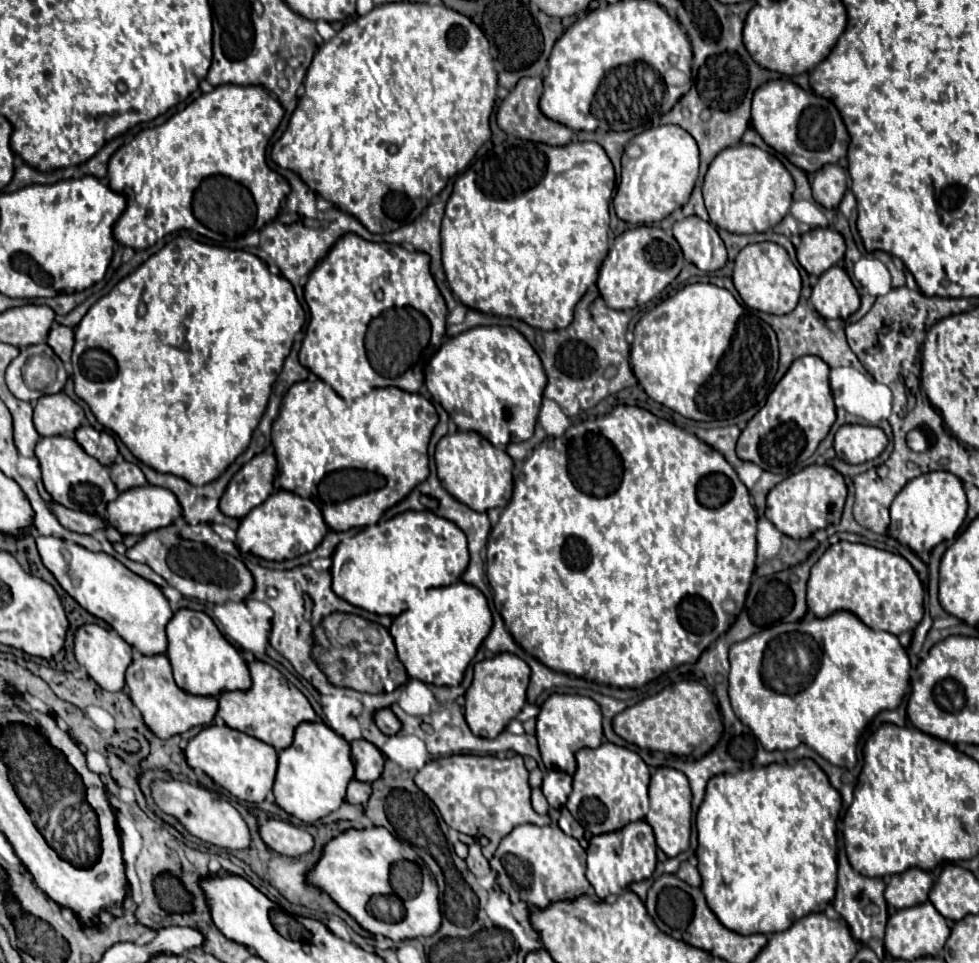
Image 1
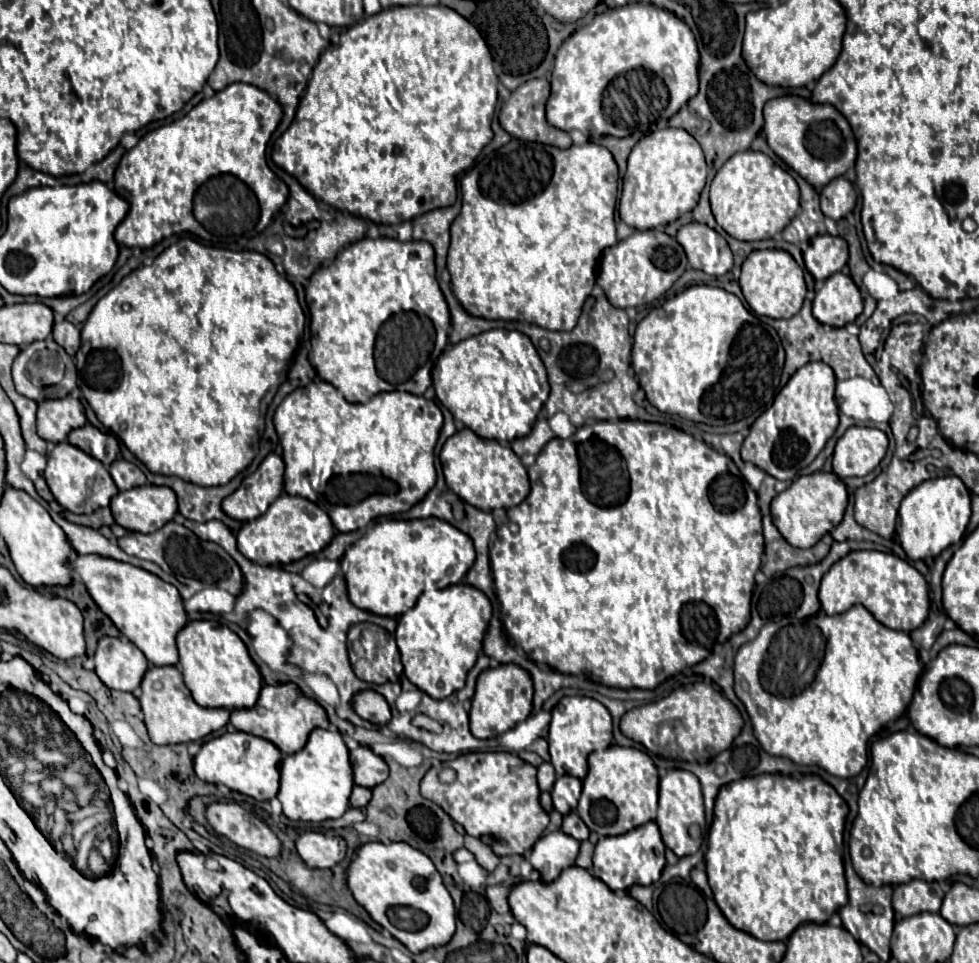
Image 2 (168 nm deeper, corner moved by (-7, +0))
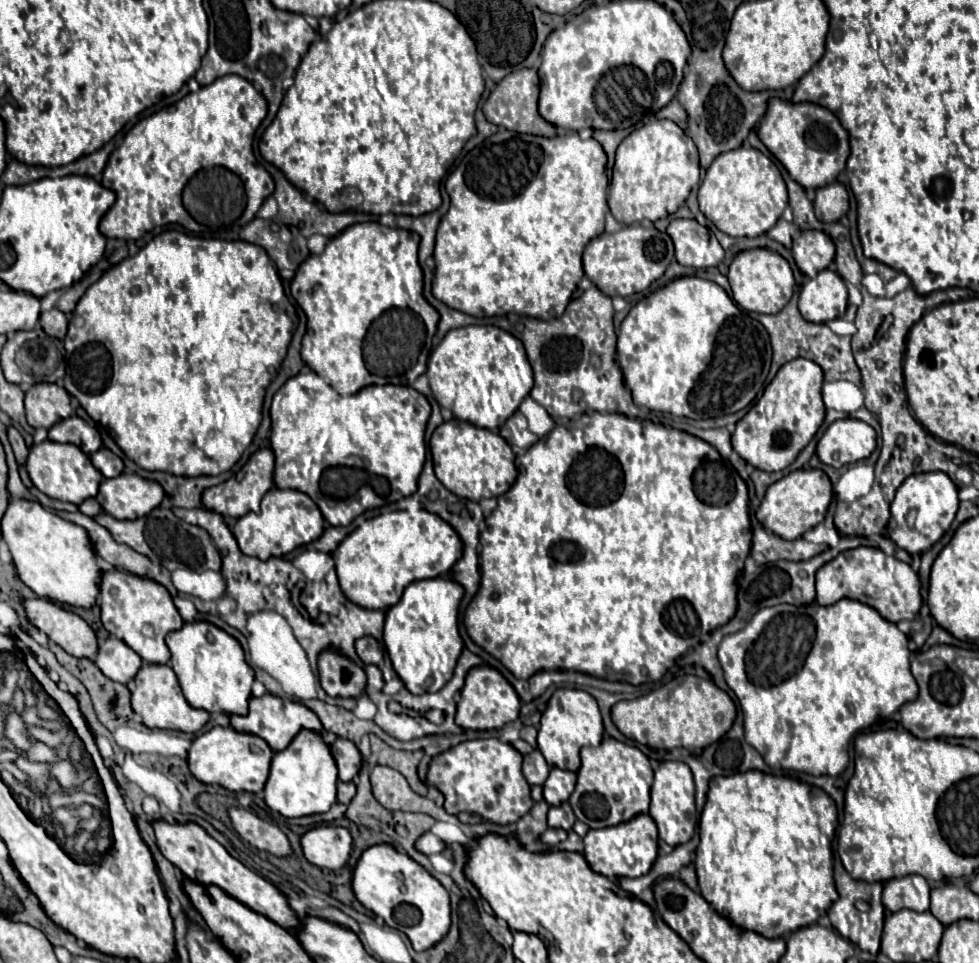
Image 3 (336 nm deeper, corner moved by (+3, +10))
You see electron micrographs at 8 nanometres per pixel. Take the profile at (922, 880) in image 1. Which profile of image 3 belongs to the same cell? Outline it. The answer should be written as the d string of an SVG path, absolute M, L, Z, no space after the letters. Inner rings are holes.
M912 874L904 878L892 878L884 884L882 904L890 912L910 908L916 912L926 912L930 908L930 886L926 878Z

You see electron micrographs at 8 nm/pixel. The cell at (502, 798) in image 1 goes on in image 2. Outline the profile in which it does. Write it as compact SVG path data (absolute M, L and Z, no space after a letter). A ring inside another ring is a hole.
M468 752L450 762L444 762L442 766L430 768L426 772L426 776L420 782L422 796L426 800L432 800L434 804L438 804L454 822L462 824L470 836L476 836L476 838L490 836L494 840L492 850L496 856L526 854L526 850L530 850L534 846L534 842L546 830L550 820L548 820L548 814L544 812L544 808L540 806L540 788L536 782L536 768L532 764L524 762L518 754L512 754L512 752ZM442 766L450 766L456 770L458 776L452 784L442 784L438 780L438 772L442 770Z

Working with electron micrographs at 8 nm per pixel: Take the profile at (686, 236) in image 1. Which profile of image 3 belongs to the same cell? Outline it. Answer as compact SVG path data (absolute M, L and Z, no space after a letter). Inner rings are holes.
M676 218L668 224L666 232L674 242L676 260L682 266L708 268L708 266L716 266L725 257L725 251L716 237L696 220Z

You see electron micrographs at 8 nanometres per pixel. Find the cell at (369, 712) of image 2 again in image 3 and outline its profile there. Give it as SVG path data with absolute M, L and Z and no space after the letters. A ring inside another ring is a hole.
M326 650L318 660L320 684L332 698L356 698L366 692L366 674L350 658Z

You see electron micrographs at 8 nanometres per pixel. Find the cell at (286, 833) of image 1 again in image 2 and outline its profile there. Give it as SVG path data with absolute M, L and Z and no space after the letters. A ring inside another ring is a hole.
M306 831L296 842L298 854L310 868L332 868L346 856L346 840L342 836Z

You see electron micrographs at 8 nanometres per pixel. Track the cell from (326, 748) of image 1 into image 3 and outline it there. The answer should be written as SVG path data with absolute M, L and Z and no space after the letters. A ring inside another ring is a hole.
M304 728L288 744L288 748L274 754L270 776L264 788L266 794L264 800L270 810L286 818L320 814L328 812L330 806L336 802L336 782L338 782L338 768L330 752L330 746L324 742L320 732Z

